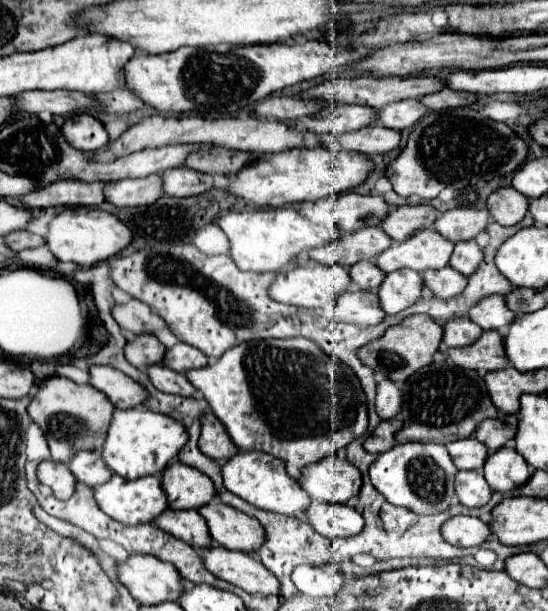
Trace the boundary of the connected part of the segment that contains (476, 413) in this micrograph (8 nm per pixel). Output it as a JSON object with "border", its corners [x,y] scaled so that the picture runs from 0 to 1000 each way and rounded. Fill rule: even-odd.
{"border":[[[786,594],[761,610],[754,610],[735,627],[735,660],[728,682],[735,689],[735,702],[728,705],[728,718],[739,722],[794,722],[819,725],[830,718],[849,718],[863,712],[867,699],[889,686],[907,682],[907,669],[900,666],[881,617],[870,607],[838,604],[827,597]]]}

